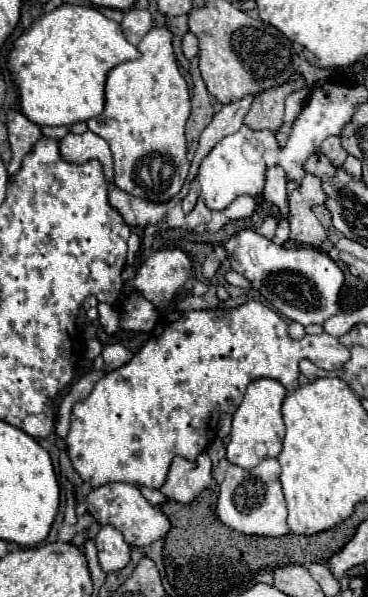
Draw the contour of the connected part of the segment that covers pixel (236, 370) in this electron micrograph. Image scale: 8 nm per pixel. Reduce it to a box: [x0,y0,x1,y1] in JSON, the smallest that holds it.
[64,299,350,489]

